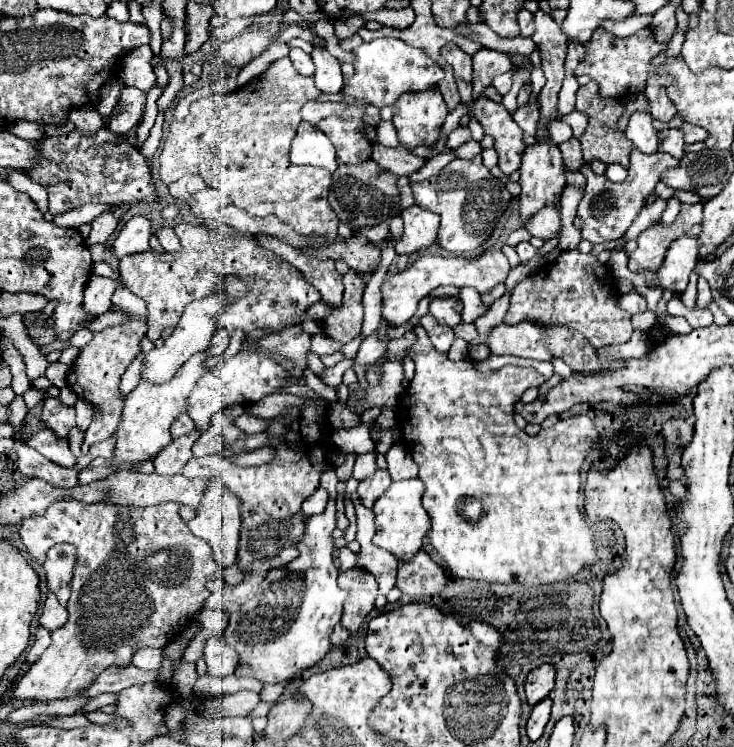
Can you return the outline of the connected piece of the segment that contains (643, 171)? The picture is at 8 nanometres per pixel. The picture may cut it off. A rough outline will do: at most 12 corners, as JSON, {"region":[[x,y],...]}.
{"region":[[631,152],[625,183],[607,183],[588,163],[577,215],[581,237],[615,241],[679,159]]}

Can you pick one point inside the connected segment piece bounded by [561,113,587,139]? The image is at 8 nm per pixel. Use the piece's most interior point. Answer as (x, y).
(578, 124)

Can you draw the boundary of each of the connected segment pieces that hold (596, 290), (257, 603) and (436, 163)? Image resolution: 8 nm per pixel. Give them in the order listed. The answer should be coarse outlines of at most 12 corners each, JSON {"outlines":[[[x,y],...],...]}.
{"outlines":[[[563,251],[513,287],[503,323],[537,319],[595,349],[633,335],[595,255]],[[337,501],[299,557],[231,613],[225,639],[261,683],[331,649],[347,589],[331,559]],[[435,155],[426,165],[409,176],[410,182],[420,182],[439,175],[451,155]]]}

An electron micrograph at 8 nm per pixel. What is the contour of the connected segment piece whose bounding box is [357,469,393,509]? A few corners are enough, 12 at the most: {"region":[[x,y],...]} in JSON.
{"region":[[387,469],[365,477],[357,489],[363,505],[371,509],[377,495],[391,485]]}

